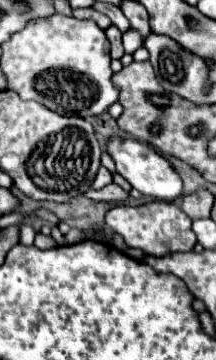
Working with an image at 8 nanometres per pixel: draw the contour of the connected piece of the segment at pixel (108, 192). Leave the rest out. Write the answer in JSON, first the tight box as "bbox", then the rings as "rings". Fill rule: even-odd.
{"bbox":[86,182,128,200],"rings":[[[112,182],[112,184],[108,184],[108,186],[100,188],[100,190],[90,188],[90,190],[86,192],[86,196],[92,198],[92,200],[124,200],[124,198],[128,196],[128,192],[122,190],[118,184]]]}

